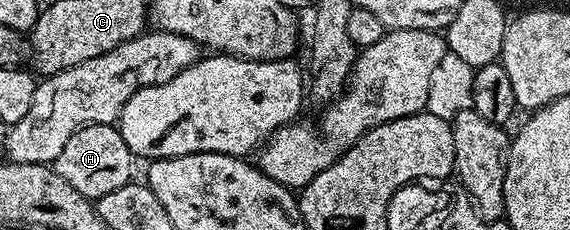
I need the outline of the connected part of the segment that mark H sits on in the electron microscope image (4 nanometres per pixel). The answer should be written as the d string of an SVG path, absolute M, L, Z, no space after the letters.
M88 124L77 130L68 144L64 144L52 167L86 198L97 200L108 196L108 192L116 192L116 188L124 188L132 181L133 174L130 173L134 170L134 162L135 155L131 154L128 144L124 144L124 136L117 125Z

